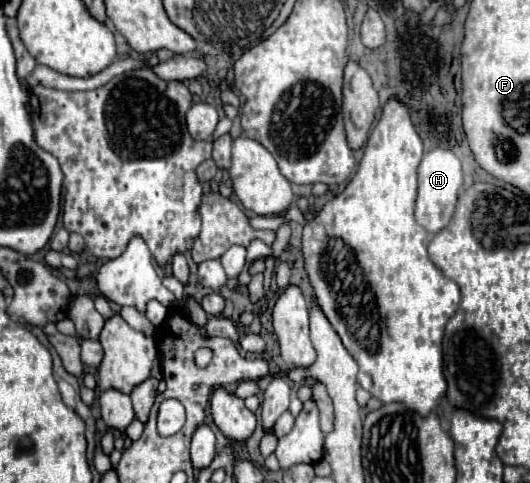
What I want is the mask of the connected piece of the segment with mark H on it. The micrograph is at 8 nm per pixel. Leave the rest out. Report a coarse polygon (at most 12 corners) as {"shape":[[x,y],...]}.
{"shape":[[434,148],[418,164],[416,222],[442,230],[456,208],[462,166]]}

